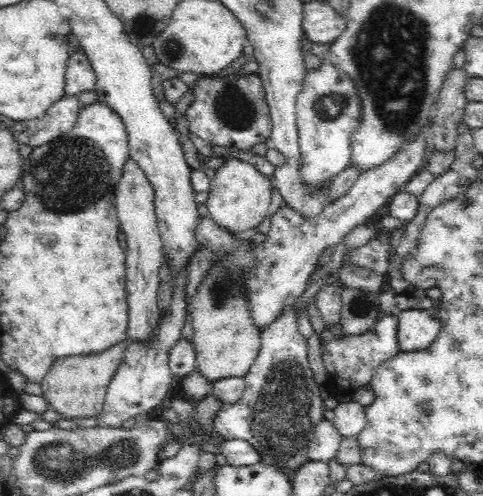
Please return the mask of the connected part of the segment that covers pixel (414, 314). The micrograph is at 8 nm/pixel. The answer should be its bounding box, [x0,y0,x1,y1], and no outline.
[398,307,442,352]

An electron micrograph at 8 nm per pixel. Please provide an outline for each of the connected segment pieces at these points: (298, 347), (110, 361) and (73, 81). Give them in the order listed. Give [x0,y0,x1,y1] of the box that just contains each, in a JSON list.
[[215,305,327,479],[41,340,128,420],[65,48,97,96]]

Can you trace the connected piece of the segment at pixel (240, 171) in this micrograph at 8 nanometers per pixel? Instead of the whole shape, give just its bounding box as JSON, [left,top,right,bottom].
[209,157,277,235]

